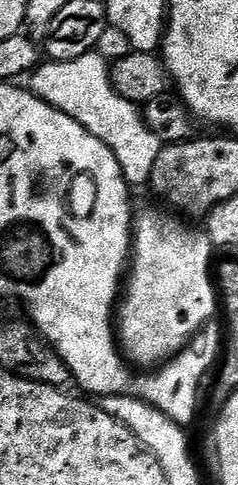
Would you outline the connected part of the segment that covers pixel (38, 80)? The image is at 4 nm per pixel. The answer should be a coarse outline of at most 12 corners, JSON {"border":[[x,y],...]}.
{"border":[[100,56],[45,60],[33,95],[71,116],[149,186],[162,142]]}

